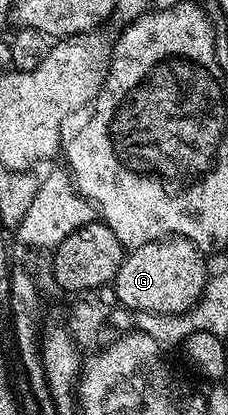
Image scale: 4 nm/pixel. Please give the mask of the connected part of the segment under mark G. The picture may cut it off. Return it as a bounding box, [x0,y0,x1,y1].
[115,236,205,313]

